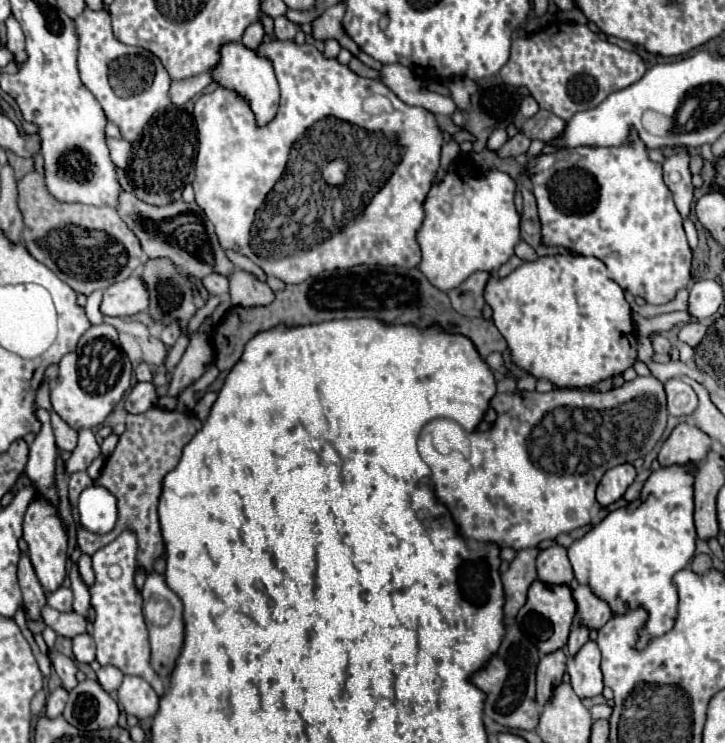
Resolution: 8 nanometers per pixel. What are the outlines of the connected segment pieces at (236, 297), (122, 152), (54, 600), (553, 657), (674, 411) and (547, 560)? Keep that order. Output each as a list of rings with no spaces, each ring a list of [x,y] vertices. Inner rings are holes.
[[[234,269],[228,279],[232,305],[268,305],[274,299],[272,289],[248,271]]]
[[[106,137],[106,145],[110,149],[110,159],[116,167],[126,169],[128,167],[128,155],[130,155],[130,143],[114,137]]]
[[[60,587],[58,591],[48,593],[48,605],[62,611],[62,613],[72,611],[72,591],[66,587]]]
[[[562,649],[550,653],[550,655],[542,655],[540,663],[538,663],[538,671],[536,671],[536,703],[544,705],[554,687],[562,683],[562,675],[566,671],[566,653]]]
[[[670,379],[664,383],[668,395],[668,413],[674,417],[690,415],[698,407],[696,391],[682,379]]]
[[[552,545],[548,549],[542,549],[536,559],[536,569],[538,569],[538,579],[548,585],[562,585],[574,579],[574,571],[568,561],[568,551],[562,545]]]

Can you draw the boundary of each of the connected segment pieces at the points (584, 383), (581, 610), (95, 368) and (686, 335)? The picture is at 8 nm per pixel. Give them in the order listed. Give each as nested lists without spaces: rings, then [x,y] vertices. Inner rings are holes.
[[[546,255],[546,257],[540,257],[538,261],[522,263],[506,279],[494,279],[494,277],[490,279],[490,285],[486,285],[486,303],[492,307],[492,311],[494,311],[492,319],[494,319],[496,327],[500,329],[500,333],[506,337],[508,347],[510,347],[512,357],[514,357],[514,363],[518,367],[530,371],[538,379],[552,381],[556,387],[594,387],[596,383],[600,383],[600,379],[620,375],[620,373],[624,373],[624,369],[634,365],[634,361],[636,361],[636,331],[634,331],[634,323],[632,323],[632,311],[630,311],[630,305],[628,305],[620,285],[614,283],[610,277],[606,277],[604,271],[606,271],[606,265],[602,261],[598,261],[596,257]]]
[[[576,585],[574,599],[578,603],[576,619],[586,621],[590,629],[600,629],[612,617],[610,605],[604,599],[600,599],[598,595],[594,595],[594,591],[588,585]]]
[[[92,325],[78,341],[78,349],[64,355],[60,361],[60,373],[50,383],[50,399],[54,411],[74,429],[100,425],[122,399],[130,387],[130,359],[122,351],[118,331],[112,325]]]
[[[690,321],[688,325],[684,325],[680,329],[678,339],[684,341],[684,343],[688,343],[688,345],[692,345],[692,347],[696,347],[704,339],[704,335],[706,335],[706,325],[702,325],[698,321]]]

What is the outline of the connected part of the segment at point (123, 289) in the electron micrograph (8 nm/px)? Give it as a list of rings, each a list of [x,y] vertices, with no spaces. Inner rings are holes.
[[[130,275],[128,279],[118,281],[104,291],[100,309],[104,315],[126,317],[146,311],[148,301],[150,301],[150,293],[144,279],[138,275]]]

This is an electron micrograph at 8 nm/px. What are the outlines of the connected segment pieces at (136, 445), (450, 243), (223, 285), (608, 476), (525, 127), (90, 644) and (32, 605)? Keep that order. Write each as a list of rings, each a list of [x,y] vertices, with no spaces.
[[[152,407],[140,415],[128,415],[126,431],[120,435],[114,453],[106,459],[102,475],[94,481],[110,489],[110,493],[118,497],[118,515],[120,515],[118,525],[114,527],[114,531],[106,535],[86,533],[80,527],[79,513],[74,508],[72,515],[77,527],[76,543],[80,545],[82,553],[94,555],[98,549],[102,549],[112,539],[116,539],[122,531],[130,529],[138,539],[138,565],[144,567],[146,573],[154,571],[154,559],[164,555],[164,541],[162,541],[158,511],[156,511],[160,489],[162,489],[162,477],[178,465],[178,457],[182,455],[182,445],[186,445],[186,441],[190,441],[200,427],[202,421],[198,421],[192,413],[166,411],[160,407]]]
[[[450,163],[442,181],[432,181],[432,187],[424,201],[424,221],[416,233],[418,245],[422,249],[422,261],[418,269],[424,277],[442,291],[454,289],[476,271],[498,271],[512,255],[514,247],[520,241],[520,213],[514,205],[516,195],[516,181],[498,169],[488,169],[482,175],[470,171],[464,163]]]
[[[210,273],[210,275],[206,275],[206,277],[202,279],[202,285],[206,287],[206,291],[208,291],[210,295],[222,295],[222,293],[228,291],[228,279],[226,279],[224,275],[220,275],[220,273]]]
[[[624,463],[624,465],[618,465],[618,467],[606,471],[598,485],[596,501],[604,507],[618,501],[624,495],[624,491],[632,485],[634,479],[636,479],[636,469],[630,463]]]
[[[540,109],[536,115],[532,115],[522,123],[520,131],[530,139],[550,141],[550,137],[558,137],[558,133],[562,133],[562,125],[566,125],[566,121],[562,121],[550,111]]]
[[[88,633],[72,637],[72,653],[80,663],[92,663],[96,659],[96,645]]]
[[[22,553],[18,561],[18,583],[24,595],[24,605],[28,609],[28,615],[32,619],[40,619],[42,609],[42,585],[36,577],[36,573],[28,567],[28,555]]]

